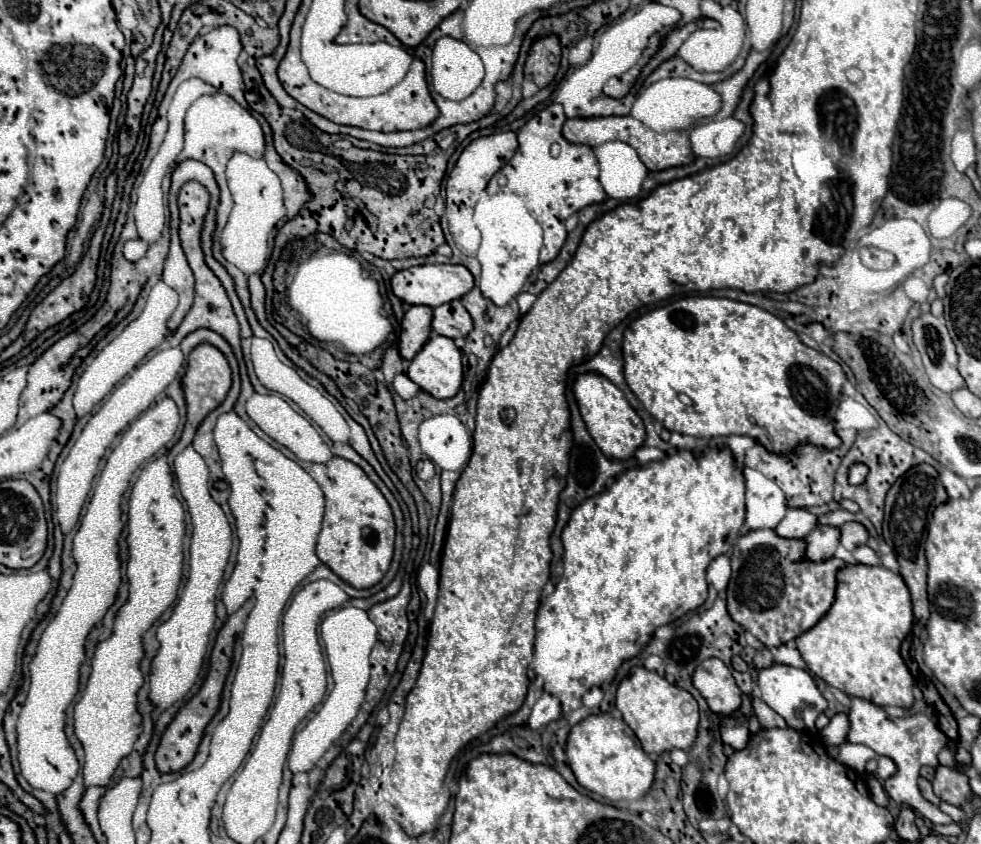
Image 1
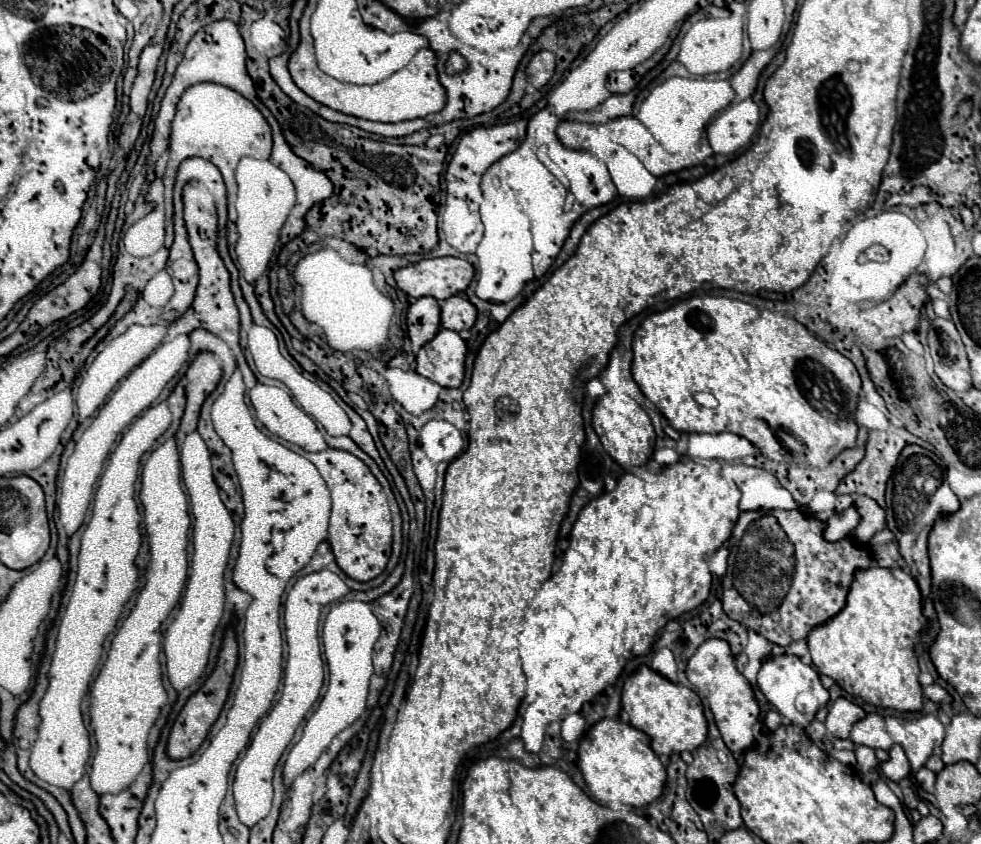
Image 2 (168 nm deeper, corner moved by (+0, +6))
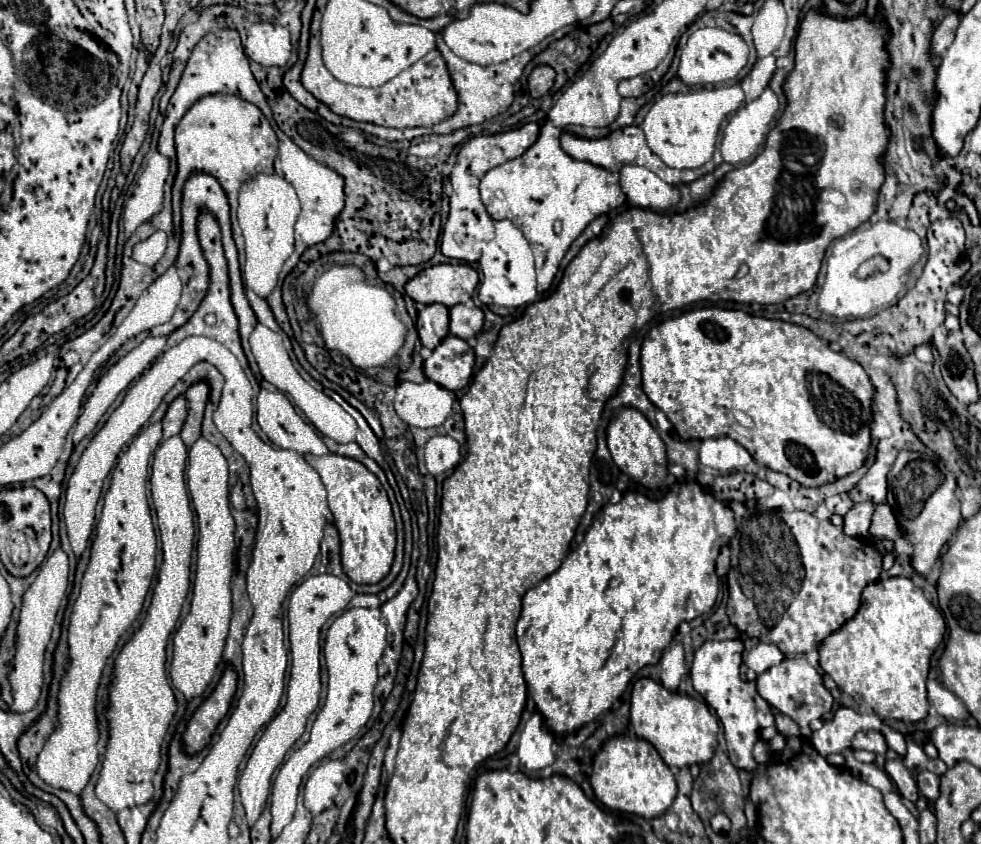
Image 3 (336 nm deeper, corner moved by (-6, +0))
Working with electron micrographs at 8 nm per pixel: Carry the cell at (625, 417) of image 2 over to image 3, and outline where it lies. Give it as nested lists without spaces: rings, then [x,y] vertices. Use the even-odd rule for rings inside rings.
[[[622,407],[616,417],[608,425],[608,449],[614,463],[636,483],[642,483],[648,489],[656,489],[660,481],[668,473],[668,459],[666,459],[666,445],[660,439],[658,431],[646,421],[646,417],[634,407]]]

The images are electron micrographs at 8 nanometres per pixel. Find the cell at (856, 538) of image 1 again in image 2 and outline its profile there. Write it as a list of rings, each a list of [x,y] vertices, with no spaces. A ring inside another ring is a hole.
[[[856,495],[854,505],[862,519],[860,519],[858,527],[852,531],[852,535],[862,543],[870,543],[874,533],[883,530],[886,526],[884,509],[874,499],[870,499],[866,495]]]

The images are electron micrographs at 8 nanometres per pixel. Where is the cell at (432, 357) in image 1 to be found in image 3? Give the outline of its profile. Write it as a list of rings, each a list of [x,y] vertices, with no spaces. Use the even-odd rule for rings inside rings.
[[[448,335],[424,361],[424,375],[450,391],[464,389],[470,383],[474,367],[472,347],[454,335]]]

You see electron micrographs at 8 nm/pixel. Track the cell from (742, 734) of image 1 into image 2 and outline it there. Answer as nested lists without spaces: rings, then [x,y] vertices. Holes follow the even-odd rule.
[[[722,639],[704,641],[698,647],[698,651],[690,657],[690,661],[686,665],[686,677],[688,677],[691,688],[699,696],[706,699],[706,703],[714,713],[716,727],[718,727],[722,739],[726,741],[726,747],[732,753],[738,753],[738,751],[744,751],[746,747],[750,747],[752,741],[754,741],[752,725],[758,721],[760,707],[754,699],[752,685],[748,683],[748,679],[734,665],[730,645]]]

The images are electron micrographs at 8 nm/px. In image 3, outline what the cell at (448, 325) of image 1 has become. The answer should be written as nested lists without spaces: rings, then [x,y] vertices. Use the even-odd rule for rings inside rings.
[[[456,305],[450,309],[450,333],[460,339],[470,339],[484,323],[484,315],[478,307]]]

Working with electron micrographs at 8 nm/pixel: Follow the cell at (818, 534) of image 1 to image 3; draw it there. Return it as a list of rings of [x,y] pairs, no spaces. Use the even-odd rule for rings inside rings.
[[[858,503],[858,511],[854,509],[844,515],[844,533],[850,537],[866,537],[872,513],[874,513],[872,503]]]

